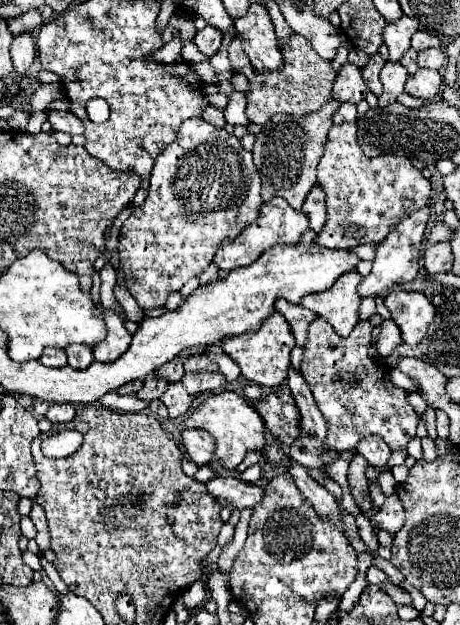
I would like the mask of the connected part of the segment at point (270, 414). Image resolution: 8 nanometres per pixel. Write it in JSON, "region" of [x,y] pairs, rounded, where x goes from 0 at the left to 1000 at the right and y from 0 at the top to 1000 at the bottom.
{"region":[[[626,616],[604,619],[600,626],[565,635],[552,645],[565,667],[578,674],[583,690],[613,712],[635,712],[652,693],[652,661]]]}

